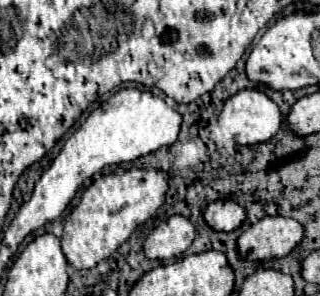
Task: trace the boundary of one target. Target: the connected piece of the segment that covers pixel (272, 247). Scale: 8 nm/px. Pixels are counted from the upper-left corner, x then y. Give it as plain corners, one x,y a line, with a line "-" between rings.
263,217
241,233
237,245
247,261
263,261
287,255
303,237
303,227
289,217

